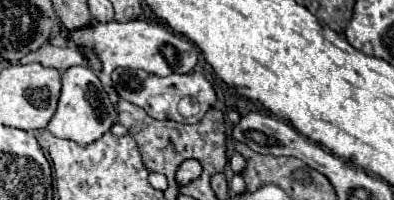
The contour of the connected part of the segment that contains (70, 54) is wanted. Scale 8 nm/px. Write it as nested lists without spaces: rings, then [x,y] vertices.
[[[43,45],[35,53],[27,53],[27,57],[21,59],[21,63],[41,63],[45,67],[55,67],[57,71],[65,71],[73,65],[91,65],[77,47],[53,47],[53,45]]]

